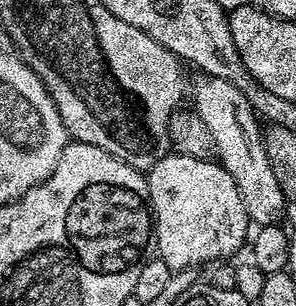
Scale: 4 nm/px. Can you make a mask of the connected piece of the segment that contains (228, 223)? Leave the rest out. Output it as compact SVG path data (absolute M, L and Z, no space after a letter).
M168 154L150 167L146 185L150 191L148 203L154 221L156 252L169 268L209 265L225 261L241 248L243 251L248 240L244 202L240 202L232 174L221 163L210 158Z

